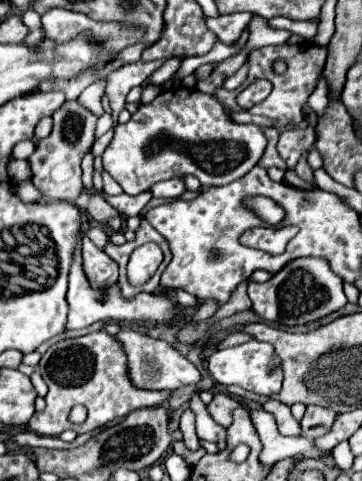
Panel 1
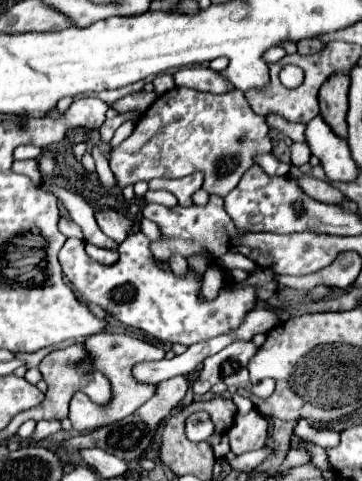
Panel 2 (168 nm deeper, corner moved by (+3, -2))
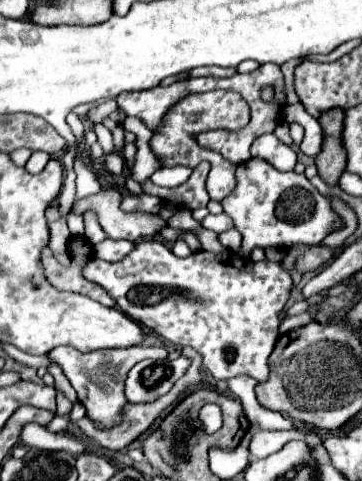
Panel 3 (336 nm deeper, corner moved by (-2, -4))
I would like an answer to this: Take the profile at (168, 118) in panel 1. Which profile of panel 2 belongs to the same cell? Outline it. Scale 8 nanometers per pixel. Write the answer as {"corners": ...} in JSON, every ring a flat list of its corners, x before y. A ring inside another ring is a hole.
{"corners":[[174,87,172,91,160,95,150,107,150,111,144,111,140,115,134,133,122,145,110,151,110,169,114,171,120,187,134,185,138,181,150,181,154,177,176,179,176,177,202,171,206,191,210,195,224,197,238,185,240,177,254,165,254,155,268,153,270,149,272,143,268,139,266,119,252,111,242,91,234,89,222,95,214,95,206,91,194,91,188,87]]}

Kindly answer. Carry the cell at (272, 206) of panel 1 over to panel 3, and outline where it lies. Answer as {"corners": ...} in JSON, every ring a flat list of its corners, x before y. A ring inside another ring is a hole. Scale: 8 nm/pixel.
{"corners":[[249,159,237,167,237,187,221,201,221,205,243,237,241,247,235,251,241,259,249,259,255,247,317,245,327,235,345,227,343,219,329,205,329,199,323,197,305,175,277,171,263,159]]}

